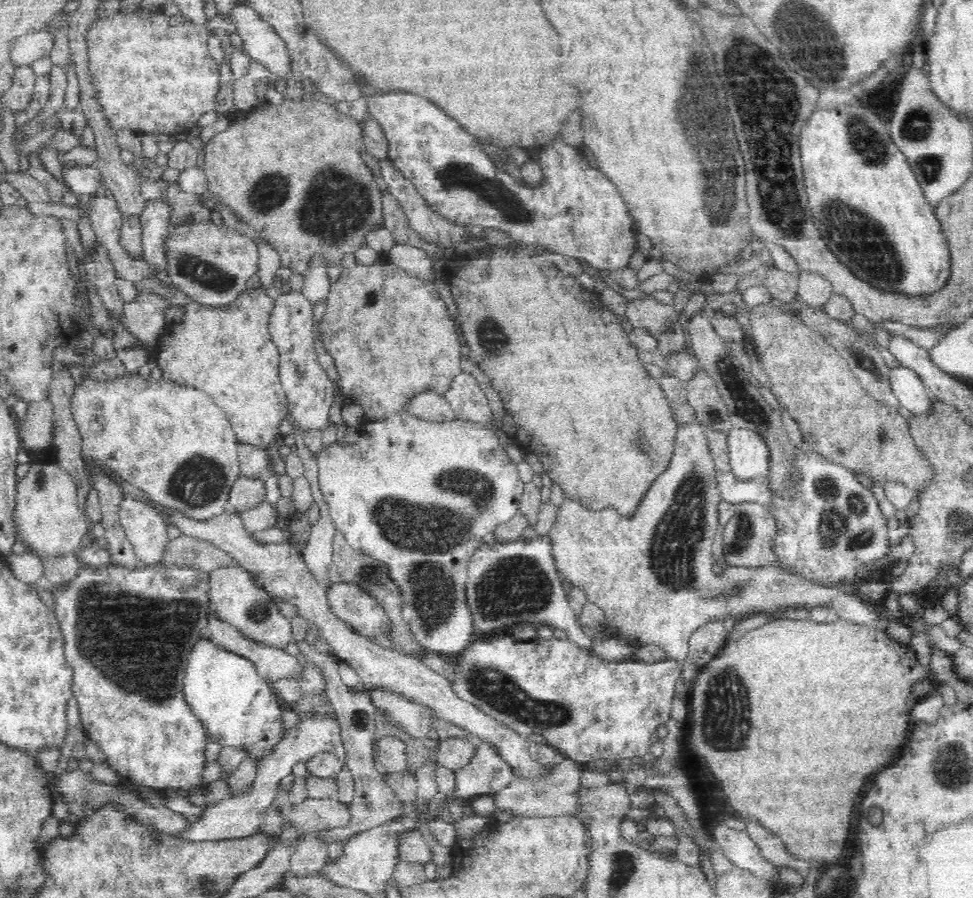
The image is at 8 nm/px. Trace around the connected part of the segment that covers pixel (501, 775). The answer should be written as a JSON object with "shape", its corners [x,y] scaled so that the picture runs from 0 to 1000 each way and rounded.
{"shape":[[[491,822],[483,849],[467,862],[465,886],[471,898],[483,896],[493,885],[508,885],[530,864],[528,856],[517,845],[513,833]]]}

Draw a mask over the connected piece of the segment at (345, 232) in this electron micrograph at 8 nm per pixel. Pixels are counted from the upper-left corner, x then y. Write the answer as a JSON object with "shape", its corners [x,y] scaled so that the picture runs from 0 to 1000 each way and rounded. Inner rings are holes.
{"shape":[[[293,107],[292,114],[288,116],[266,116],[260,122],[254,122],[247,126],[240,134],[231,137],[231,143],[216,156],[211,157],[210,163],[210,184],[209,192],[213,200],[213,207],[217,214],[229,227],[238,232],[243,238],[262,256],[261,263],[274,267],[284,277],[288,284],[288,296],[298,298],[301,304],[310,305],[312,310],[318,296],[321,295],[322,287],[327,286],[331,291],[331,297],[347,296],[357,283],[364,283],[366,278],[377,274],[377,265],[380,258],[393,256],[396,254],[393,243],[393,214],[391,213],[383,192],[372,177],[372,167],[374,167],[375,156],[373,148],[373,133],[360,127],[354,127],[345,121],[344,117],[329,114],[322,108],[318,111],[297,109]],[[273,198],[292,198],[288,203],[280,203]]]}

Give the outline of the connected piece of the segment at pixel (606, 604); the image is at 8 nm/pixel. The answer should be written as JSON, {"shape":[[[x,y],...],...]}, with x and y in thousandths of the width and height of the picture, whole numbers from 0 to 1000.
{"shape":[[[715,468],[699,472],[692,513],[684,527],[668,542],[654,576],[637,577],[637,571],[631,567],[610,571],[600,567],[589,556],[581,556],[571,568],[571,579],[559,596],[565,607],[565,621],[569,625],[571,639],[576,639],[586,655],[600,657],[603,669],[619,677],[623,685],[622,704],[652,718],[674,717],[681,722],[686,732],[699,733],[707,724],[708,710],[720,697],[743,694],[748,688],[754,688],[758,693],[767,684],[795,684],[811,675],[829,679],[851,676],[869,692],[883,696],[898,693],[904,686],[904,676],[894,676],[876,660],[795,630],[767,633],[767,646],[763,648],[738,646],[739,639],[734,638],[735,621],[732,610],[735,610],[736,594],[742,587],[739,563],[743,556],[739,524],[724,481],[725,477]]]}

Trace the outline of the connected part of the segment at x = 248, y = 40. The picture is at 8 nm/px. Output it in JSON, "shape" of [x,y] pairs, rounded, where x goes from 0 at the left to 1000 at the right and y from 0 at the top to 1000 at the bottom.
{"shape":[[[244,1],[232,17],[248,42],[248,51],[262,71],[271,71],[280,81],[291,85],[298,78],[296,56],[290,41],[273,26],[254,1]]]}

